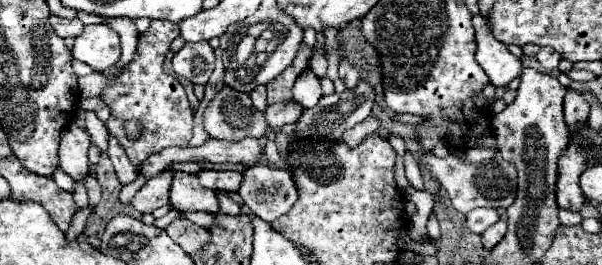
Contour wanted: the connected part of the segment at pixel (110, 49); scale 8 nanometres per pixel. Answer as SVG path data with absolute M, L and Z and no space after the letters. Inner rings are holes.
M86 25L84 33L74 39L72 55L94 71L108 71L118 63L120 37L108 25Z

